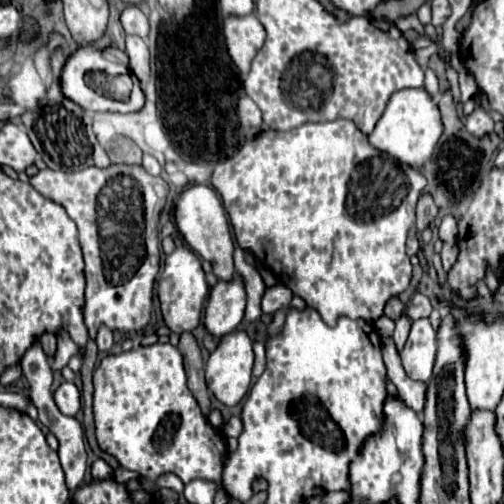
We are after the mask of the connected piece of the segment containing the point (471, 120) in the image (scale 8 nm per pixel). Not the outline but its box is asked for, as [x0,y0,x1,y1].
[466,105,494,137]

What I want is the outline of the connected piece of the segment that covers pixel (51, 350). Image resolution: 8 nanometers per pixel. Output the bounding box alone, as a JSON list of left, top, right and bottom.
[40,333,57,358]

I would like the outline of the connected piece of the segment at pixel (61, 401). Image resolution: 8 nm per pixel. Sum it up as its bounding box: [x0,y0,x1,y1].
[54,381,80,417]

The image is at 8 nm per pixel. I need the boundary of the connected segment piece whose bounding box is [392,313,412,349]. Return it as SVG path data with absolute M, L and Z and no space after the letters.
M404 313L398 321L396 321L396 329L394 329L394 341L396 341L396 347L402 349L404 343L406 343L406 337L408 337L408 331L410 331L410 325L412 325L412 319Z

